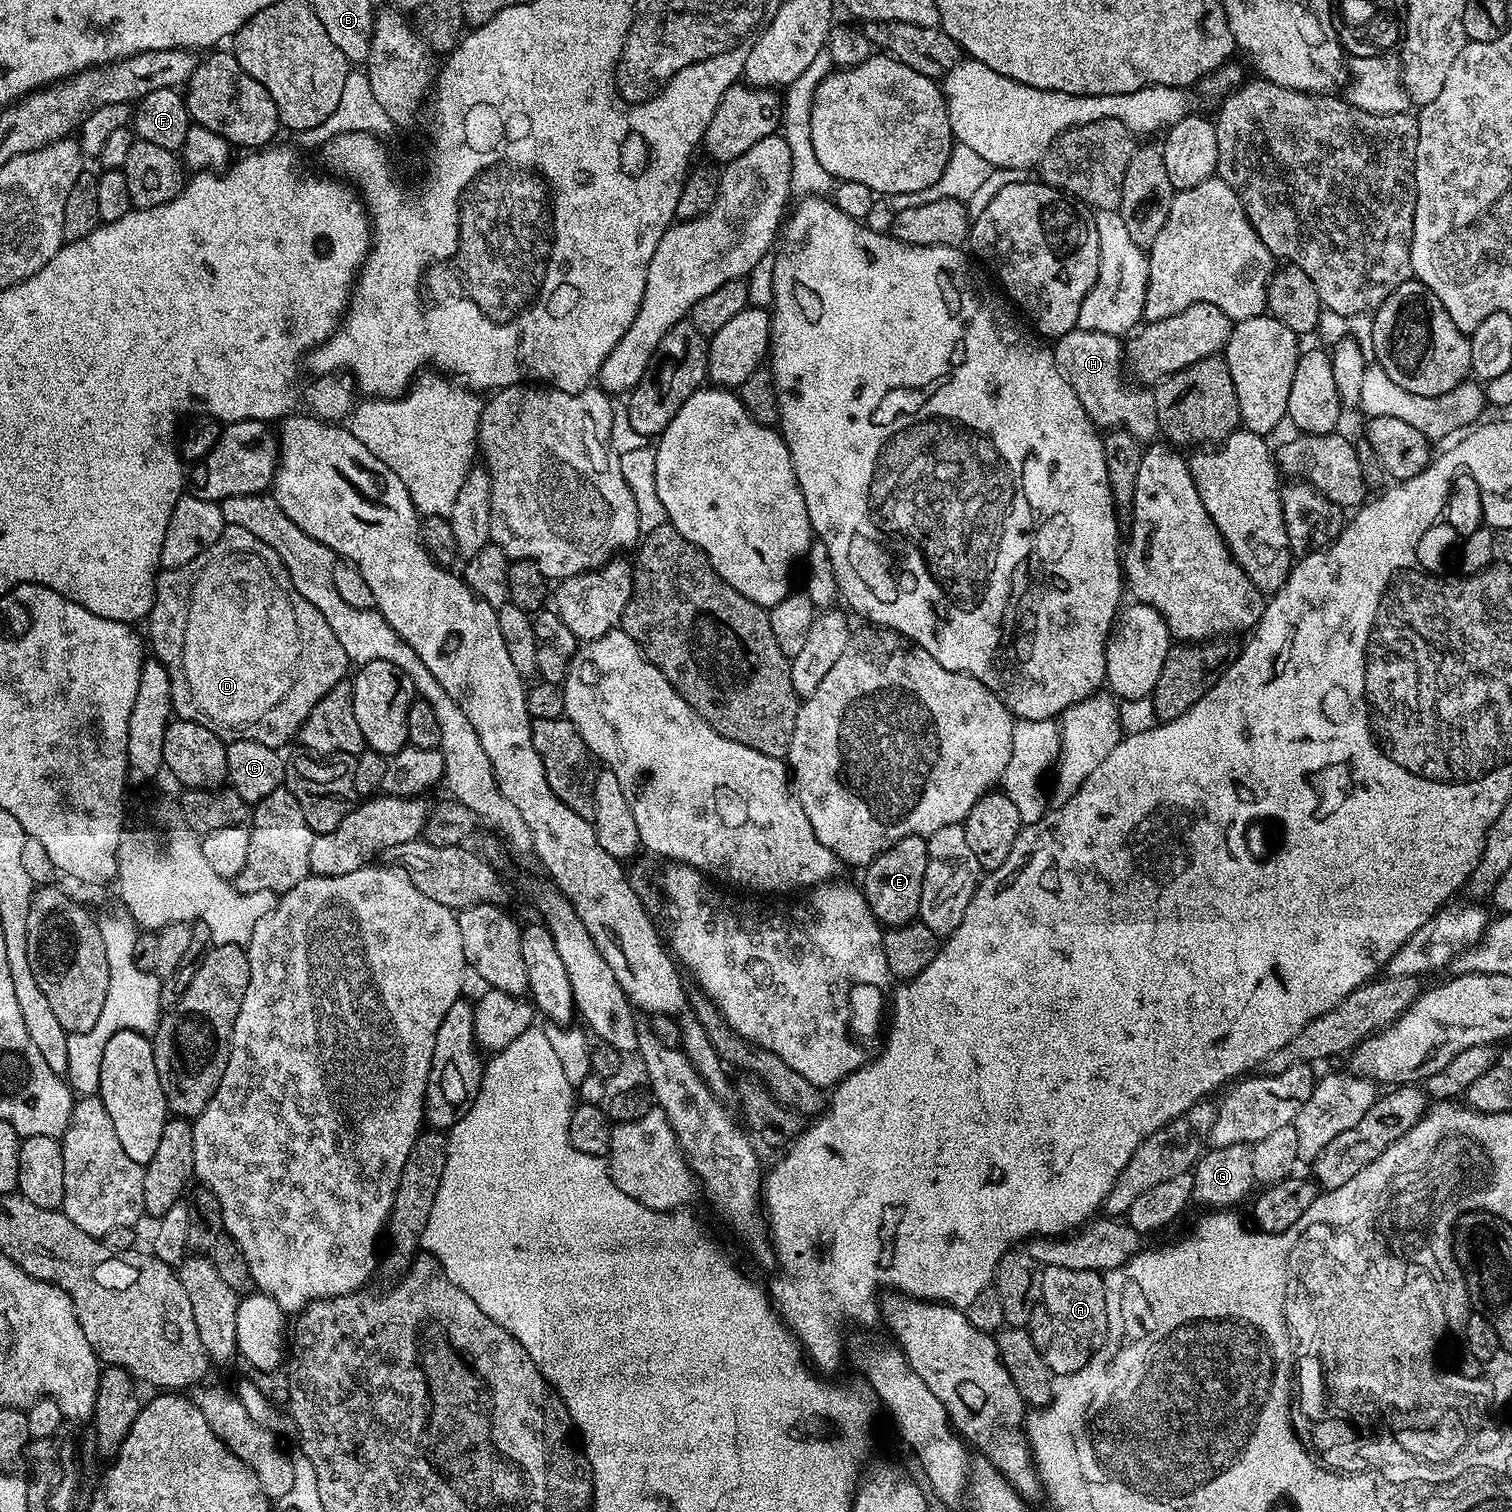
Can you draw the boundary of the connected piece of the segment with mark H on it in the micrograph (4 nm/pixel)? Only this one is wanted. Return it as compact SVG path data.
M1078 326L1055 341L1052 357L1097 429L1123 430L1141 442L1157 439L1160 423L1156 397L1147 387L1124 381L1126 348L1121 337L1102 334L1098 330L1082 330Z

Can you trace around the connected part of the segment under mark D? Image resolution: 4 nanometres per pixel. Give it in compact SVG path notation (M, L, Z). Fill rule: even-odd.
M242 526L225 527L218 542L198 554L194 562L157 575L156 597L147 624L147 643L170 674L173 713L179 719L206 726L225 742L253 740L283 749L283 744L299 733L310 710L350 672L348 655L334 638L330 622L294 590L294 582L290 582L276 551Z

